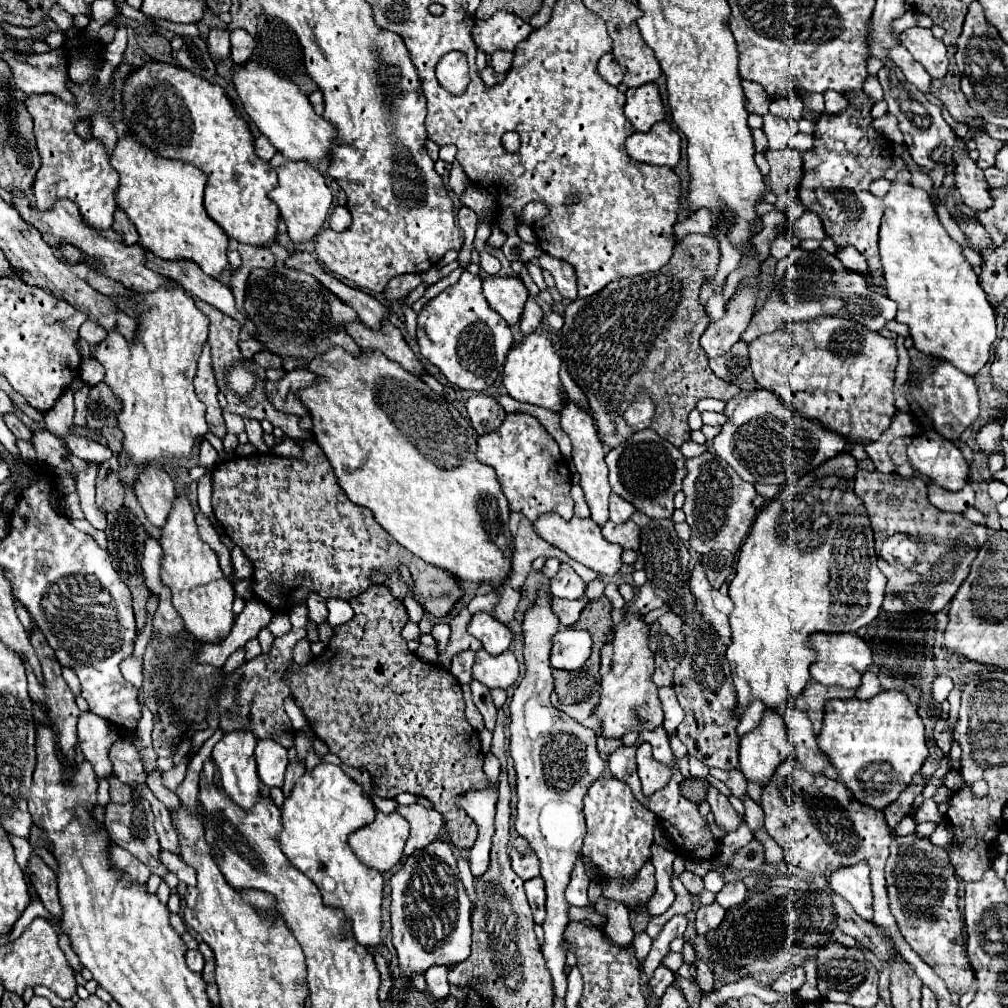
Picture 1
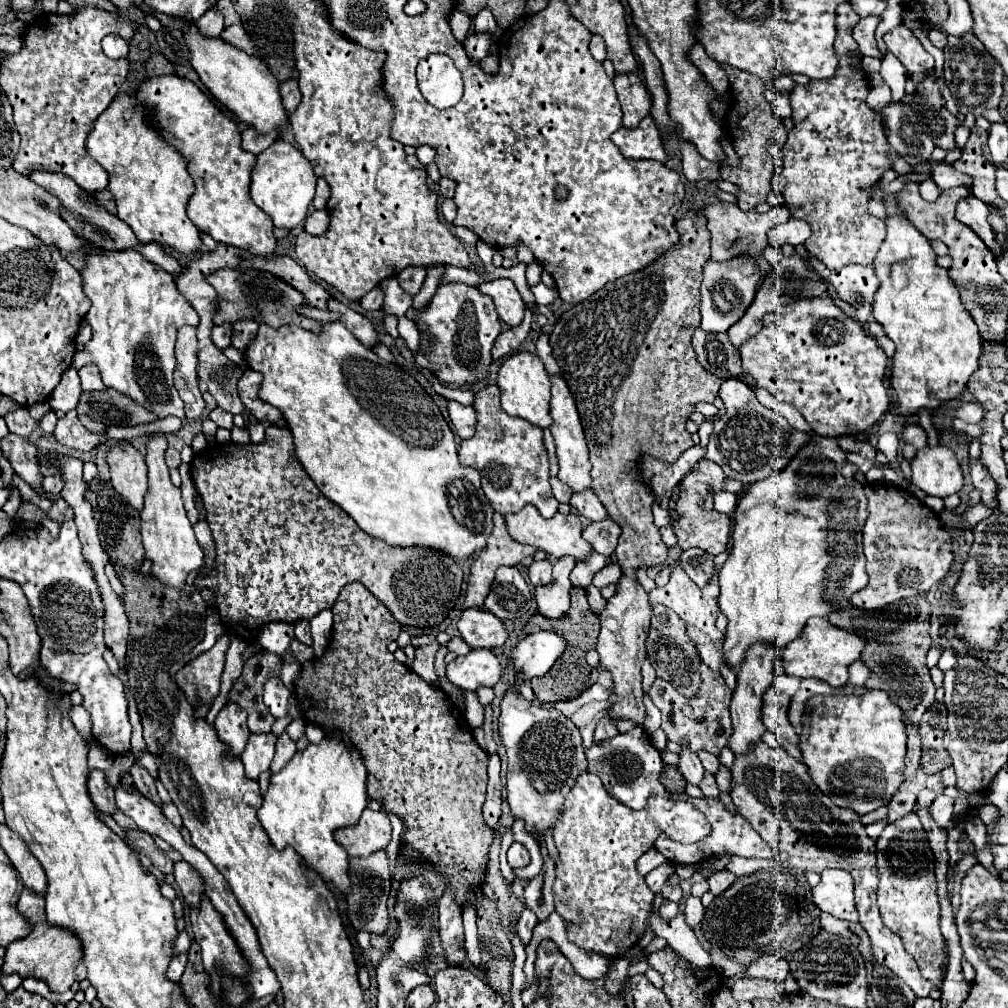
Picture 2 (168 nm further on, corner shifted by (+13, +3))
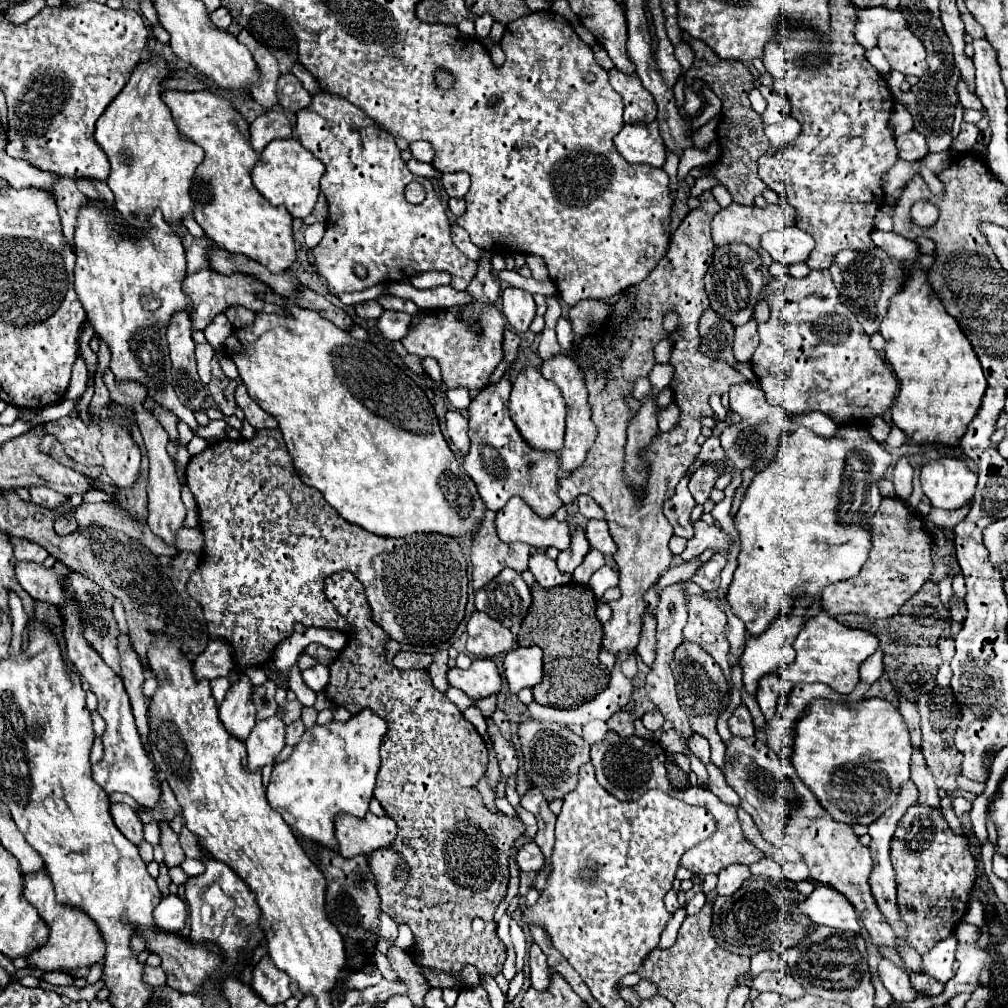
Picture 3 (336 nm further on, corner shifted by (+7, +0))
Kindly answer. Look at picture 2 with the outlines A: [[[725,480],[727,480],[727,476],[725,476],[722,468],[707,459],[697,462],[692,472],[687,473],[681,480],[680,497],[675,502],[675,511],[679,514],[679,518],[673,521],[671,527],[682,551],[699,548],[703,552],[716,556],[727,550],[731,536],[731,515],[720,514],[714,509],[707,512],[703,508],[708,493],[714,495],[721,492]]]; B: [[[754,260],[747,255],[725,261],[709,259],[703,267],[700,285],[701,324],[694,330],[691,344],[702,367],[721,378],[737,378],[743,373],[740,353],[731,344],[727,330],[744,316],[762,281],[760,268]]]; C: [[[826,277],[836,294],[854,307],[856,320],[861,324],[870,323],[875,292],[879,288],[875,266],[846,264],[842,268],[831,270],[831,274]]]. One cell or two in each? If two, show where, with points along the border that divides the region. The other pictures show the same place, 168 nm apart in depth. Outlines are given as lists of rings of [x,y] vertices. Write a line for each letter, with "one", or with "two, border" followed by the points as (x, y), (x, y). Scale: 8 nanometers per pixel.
A: one
B: two, border (698, 325), (706, 331), (726, 332)
C: one

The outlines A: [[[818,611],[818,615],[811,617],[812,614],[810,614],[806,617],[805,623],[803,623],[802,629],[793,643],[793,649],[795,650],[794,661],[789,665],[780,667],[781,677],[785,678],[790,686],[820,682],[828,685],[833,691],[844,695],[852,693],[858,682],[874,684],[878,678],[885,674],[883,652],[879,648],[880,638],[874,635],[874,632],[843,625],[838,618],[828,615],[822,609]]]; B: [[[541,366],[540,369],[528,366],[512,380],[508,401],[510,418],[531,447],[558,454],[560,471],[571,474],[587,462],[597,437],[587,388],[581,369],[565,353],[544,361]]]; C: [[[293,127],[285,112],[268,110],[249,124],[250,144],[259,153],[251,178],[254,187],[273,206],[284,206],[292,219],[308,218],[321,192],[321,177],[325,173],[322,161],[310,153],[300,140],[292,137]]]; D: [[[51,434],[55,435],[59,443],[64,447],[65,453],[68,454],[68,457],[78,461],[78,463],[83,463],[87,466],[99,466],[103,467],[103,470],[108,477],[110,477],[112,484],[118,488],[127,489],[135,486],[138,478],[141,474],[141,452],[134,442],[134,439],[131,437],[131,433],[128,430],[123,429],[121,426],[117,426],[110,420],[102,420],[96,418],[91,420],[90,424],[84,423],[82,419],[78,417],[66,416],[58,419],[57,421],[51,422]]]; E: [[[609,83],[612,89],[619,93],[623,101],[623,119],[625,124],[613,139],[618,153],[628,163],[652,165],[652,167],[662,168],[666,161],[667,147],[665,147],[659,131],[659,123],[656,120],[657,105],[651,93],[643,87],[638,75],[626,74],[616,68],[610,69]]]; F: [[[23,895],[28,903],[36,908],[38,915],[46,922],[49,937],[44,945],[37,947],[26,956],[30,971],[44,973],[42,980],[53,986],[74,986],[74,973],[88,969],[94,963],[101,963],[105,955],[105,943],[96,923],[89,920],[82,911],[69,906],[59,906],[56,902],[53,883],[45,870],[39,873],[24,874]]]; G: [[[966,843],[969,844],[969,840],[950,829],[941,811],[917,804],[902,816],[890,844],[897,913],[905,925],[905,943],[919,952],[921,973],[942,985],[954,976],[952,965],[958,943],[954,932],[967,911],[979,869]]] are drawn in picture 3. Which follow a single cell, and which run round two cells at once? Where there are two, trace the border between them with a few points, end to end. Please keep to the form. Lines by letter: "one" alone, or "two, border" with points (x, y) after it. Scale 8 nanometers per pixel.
A: two, border (879, 648), (859, 665), (858, 678), (860, 681)
B: two, border (540, 369), (540, 372), (558, 387), (566, 409), (563, 443), (558, 453)
C: two, border (292, 138), (274, 138), (261, 153)
D: one
E: two, border (655, 120), (640, 122), (625, 124)
F: two, border (44, 973), (49, 970), (59, 970), (72, 974)
G: two, border (953, 935), (936, 942), (921, 956)

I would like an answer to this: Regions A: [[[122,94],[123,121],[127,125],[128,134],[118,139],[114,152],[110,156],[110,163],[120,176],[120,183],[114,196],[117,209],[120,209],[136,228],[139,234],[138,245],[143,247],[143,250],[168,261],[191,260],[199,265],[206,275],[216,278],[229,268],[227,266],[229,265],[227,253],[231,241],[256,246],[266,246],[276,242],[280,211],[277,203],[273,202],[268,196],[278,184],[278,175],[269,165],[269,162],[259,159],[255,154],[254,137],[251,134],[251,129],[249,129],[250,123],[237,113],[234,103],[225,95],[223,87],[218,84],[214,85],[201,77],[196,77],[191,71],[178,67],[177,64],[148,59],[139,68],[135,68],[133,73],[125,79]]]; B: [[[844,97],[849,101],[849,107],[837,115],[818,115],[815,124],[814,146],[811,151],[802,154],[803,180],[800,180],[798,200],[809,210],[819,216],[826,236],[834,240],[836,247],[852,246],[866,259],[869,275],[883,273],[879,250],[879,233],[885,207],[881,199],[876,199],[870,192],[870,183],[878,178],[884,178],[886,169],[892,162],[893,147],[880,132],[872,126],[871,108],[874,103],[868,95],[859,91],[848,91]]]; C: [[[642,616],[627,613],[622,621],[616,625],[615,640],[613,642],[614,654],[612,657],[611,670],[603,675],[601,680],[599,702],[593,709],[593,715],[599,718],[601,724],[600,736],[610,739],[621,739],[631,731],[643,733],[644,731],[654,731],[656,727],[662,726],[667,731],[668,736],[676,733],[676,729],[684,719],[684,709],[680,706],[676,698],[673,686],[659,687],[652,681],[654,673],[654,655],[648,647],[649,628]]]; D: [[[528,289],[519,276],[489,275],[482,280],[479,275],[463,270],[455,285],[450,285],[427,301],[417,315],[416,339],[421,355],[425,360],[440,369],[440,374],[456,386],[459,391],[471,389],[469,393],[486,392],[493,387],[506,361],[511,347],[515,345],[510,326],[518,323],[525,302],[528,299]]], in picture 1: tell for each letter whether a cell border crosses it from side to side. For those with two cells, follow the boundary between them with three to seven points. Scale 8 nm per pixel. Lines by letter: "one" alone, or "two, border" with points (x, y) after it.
A: two, border (128, 134), (158, 156), (194, 164), (207, 177), (203, 205), (231, 240)
B: one
C: two, border (659, 687), (658, 698), (663, 711), (662, 725)
D: two, border (482, 280), (484, 298), (510, 325)

